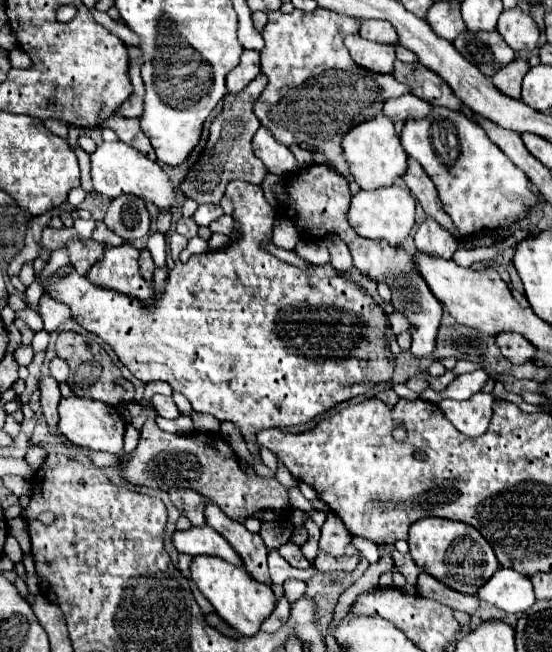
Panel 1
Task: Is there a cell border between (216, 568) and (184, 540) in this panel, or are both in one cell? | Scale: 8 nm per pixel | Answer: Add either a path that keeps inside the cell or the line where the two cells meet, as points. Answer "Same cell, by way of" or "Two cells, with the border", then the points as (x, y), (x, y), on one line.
Two cells, with the border (193, 557), (200, 555), (219, 557), (236, 567), (240, 567), (240, 569), (247, 573)

